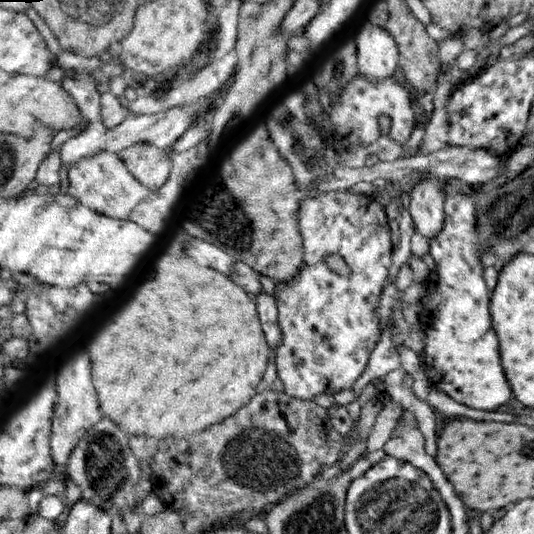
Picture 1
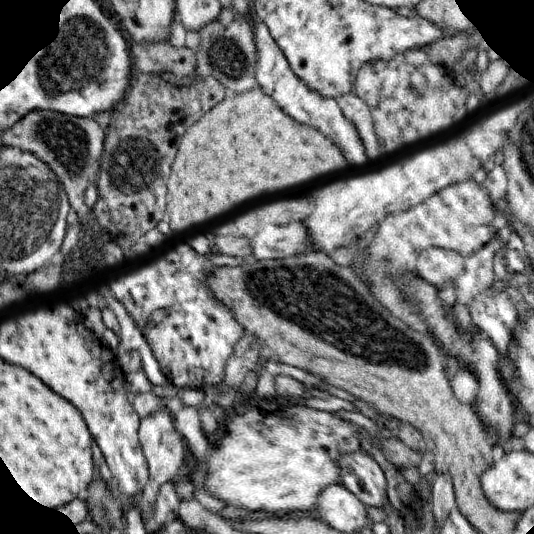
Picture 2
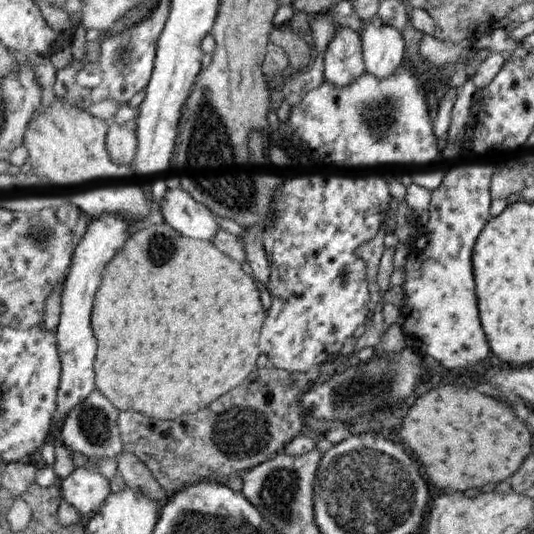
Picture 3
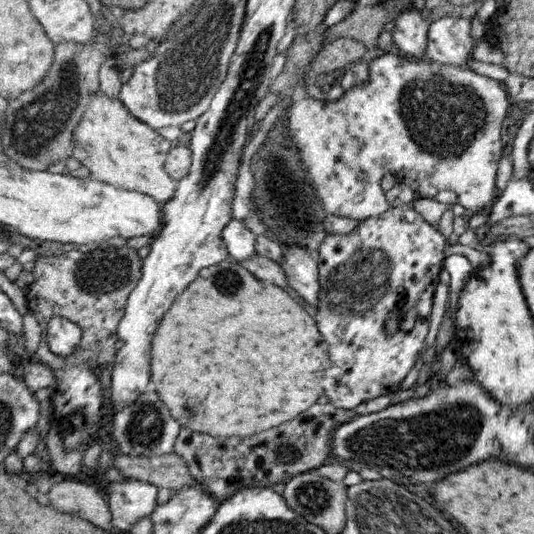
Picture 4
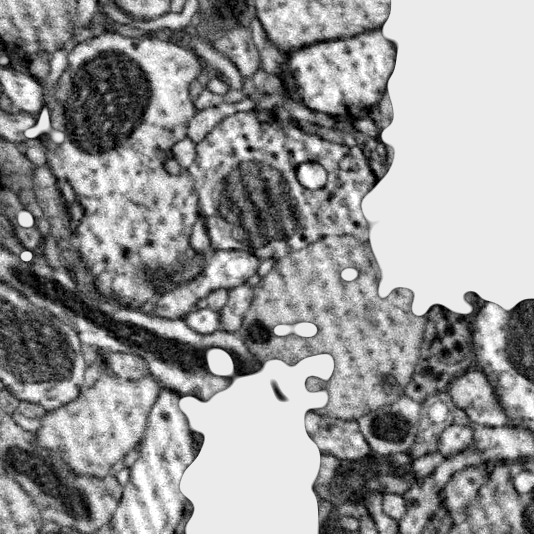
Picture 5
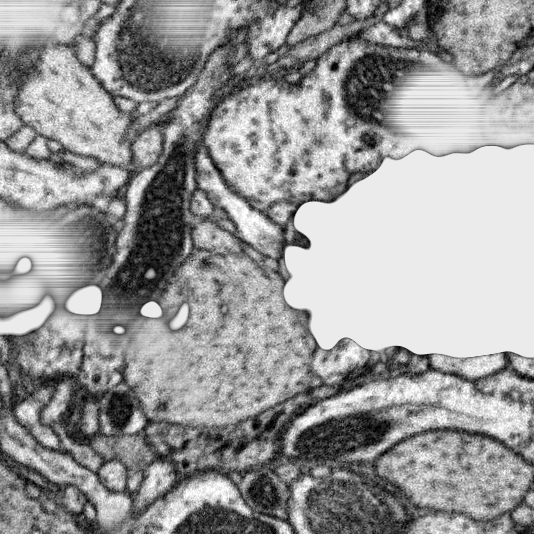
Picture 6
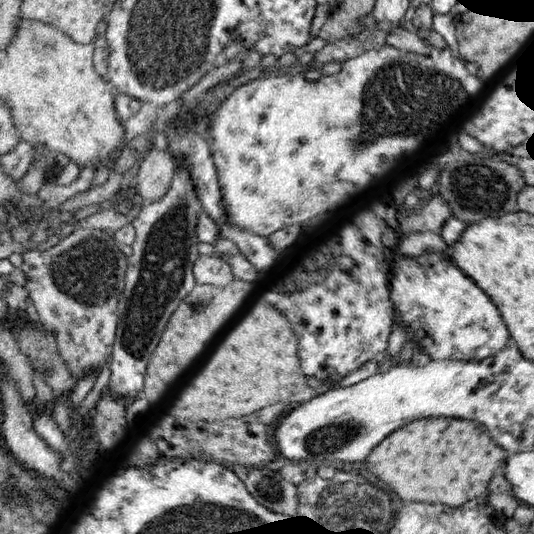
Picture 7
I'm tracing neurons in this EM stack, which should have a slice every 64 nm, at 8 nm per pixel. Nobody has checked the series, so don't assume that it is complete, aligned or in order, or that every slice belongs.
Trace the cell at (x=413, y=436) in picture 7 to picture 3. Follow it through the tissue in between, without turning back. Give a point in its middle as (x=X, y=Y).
(x=461, y=434)

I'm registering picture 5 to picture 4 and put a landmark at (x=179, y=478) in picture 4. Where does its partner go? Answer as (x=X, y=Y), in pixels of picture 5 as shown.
(x=451, y=401)

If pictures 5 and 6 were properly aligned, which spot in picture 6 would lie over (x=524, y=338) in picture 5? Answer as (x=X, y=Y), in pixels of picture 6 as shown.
(x=209, y=528)

